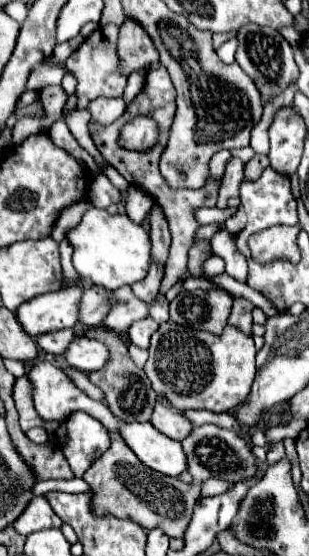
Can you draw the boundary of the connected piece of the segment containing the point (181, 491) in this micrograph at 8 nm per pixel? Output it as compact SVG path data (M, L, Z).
M112 433L110 449L92 463L92 467L82 477L92 487L92 509L96 515L110 513L118 517L130 517L144 529L160 527L170 537L184 537L184 531L192 519L194 505L200 497L200 483L182 483L174 477L164 477L158 471L148 469L132 453L118 433Z

